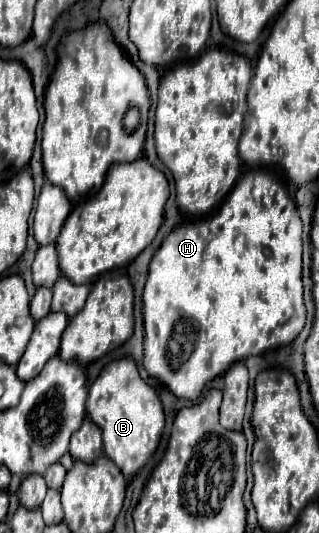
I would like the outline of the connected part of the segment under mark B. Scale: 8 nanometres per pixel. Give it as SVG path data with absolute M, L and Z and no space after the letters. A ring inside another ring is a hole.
M130 356L106 364L88 390L86 412L102 430L104 454L114 460L126 478L132 478L152 456L164 428L164 410L156 390L146 384Z

